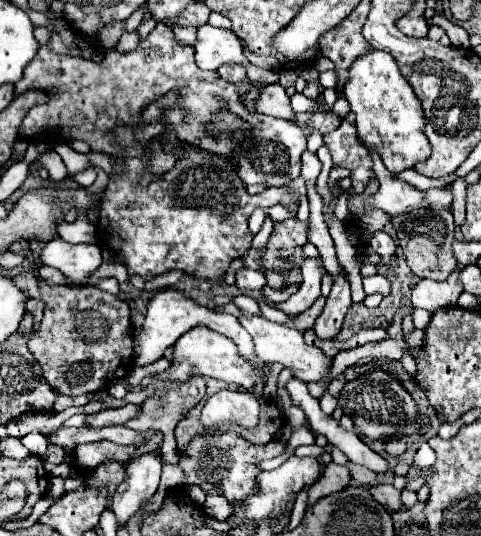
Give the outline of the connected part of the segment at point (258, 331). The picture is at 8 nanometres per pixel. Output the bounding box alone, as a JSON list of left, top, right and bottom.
[239,314,331,382]

